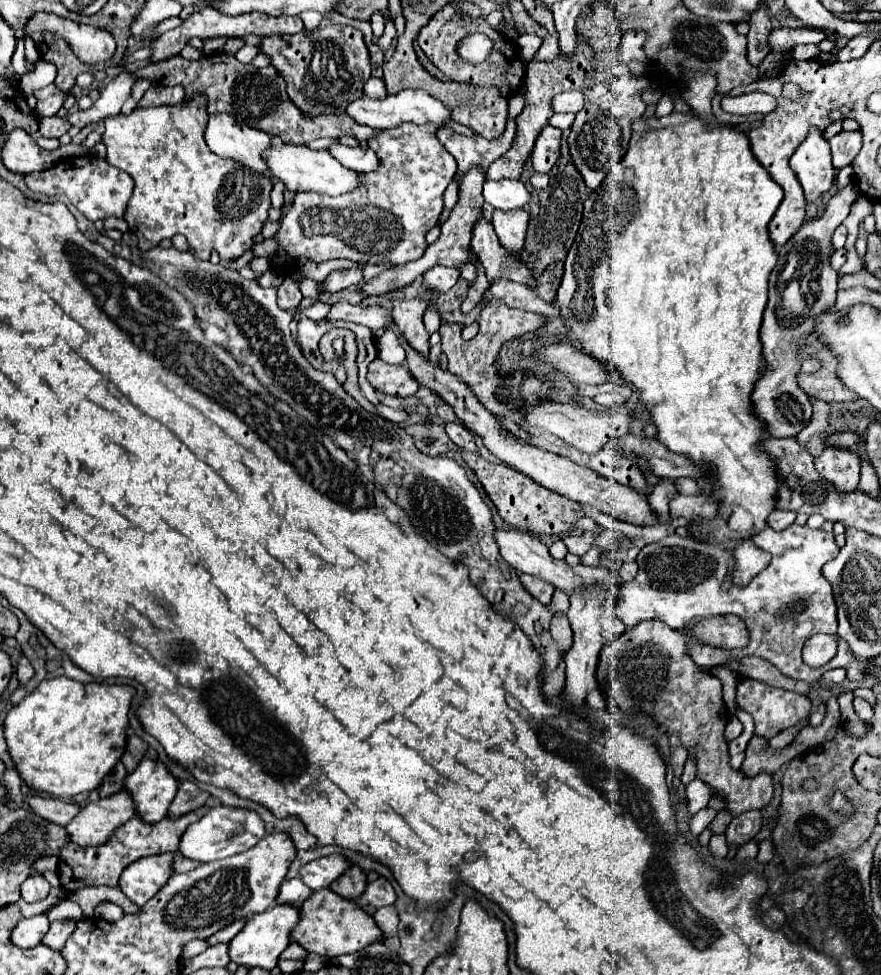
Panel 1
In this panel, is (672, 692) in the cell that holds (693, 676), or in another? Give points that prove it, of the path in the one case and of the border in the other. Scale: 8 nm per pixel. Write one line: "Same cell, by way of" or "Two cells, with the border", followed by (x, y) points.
Same cell, by way of (678, 679)

